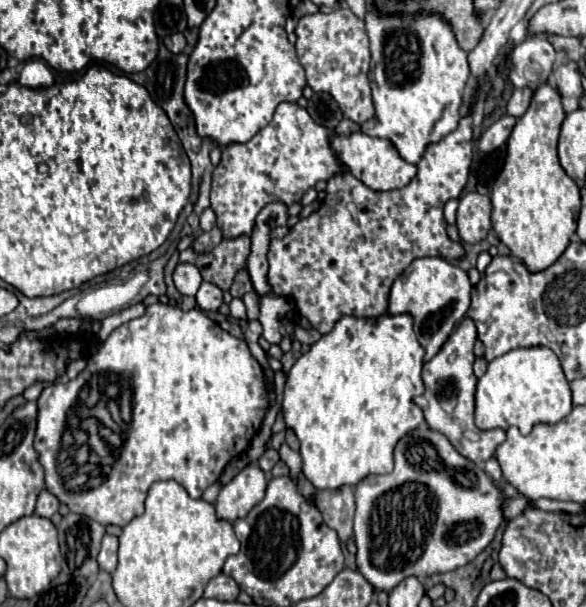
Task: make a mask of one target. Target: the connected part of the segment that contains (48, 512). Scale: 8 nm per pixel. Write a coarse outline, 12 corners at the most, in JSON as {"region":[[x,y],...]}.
{"region":[[42,489],[36,515],[52,517],[60,505],[50,491]]}

